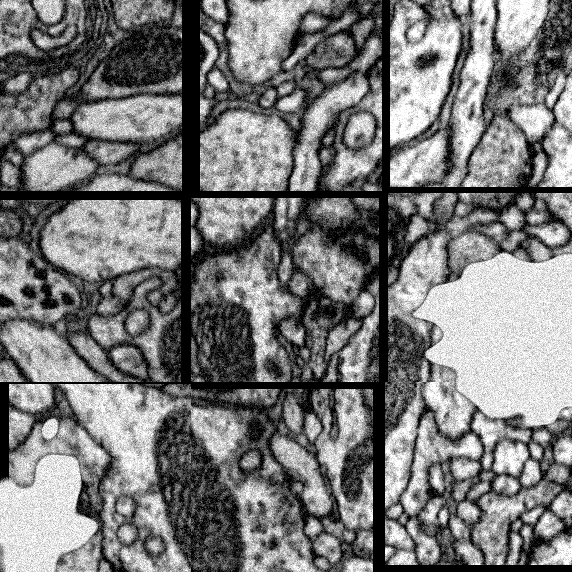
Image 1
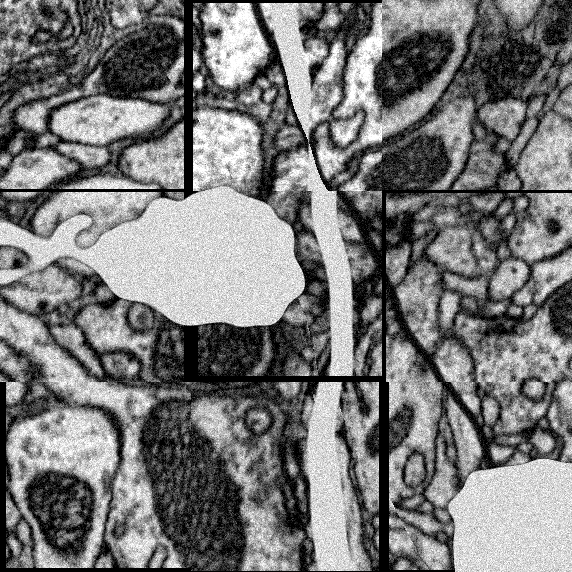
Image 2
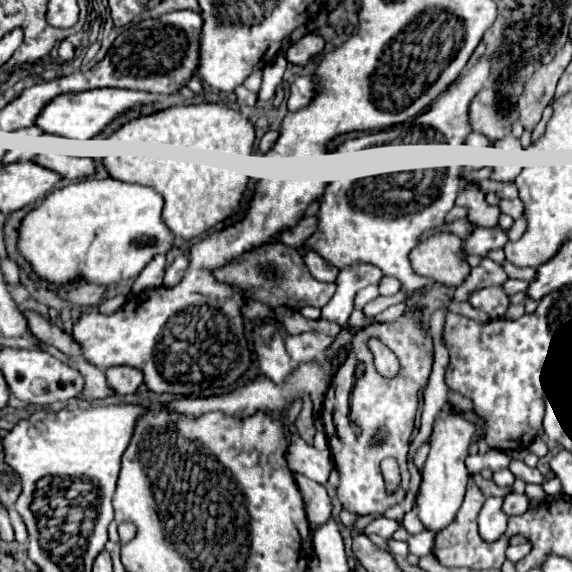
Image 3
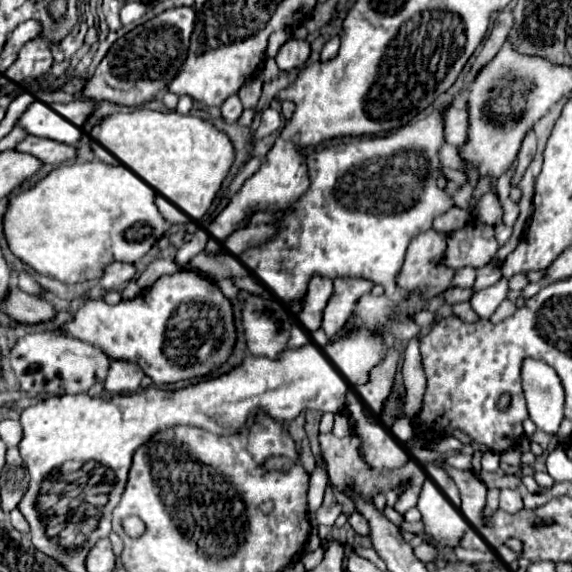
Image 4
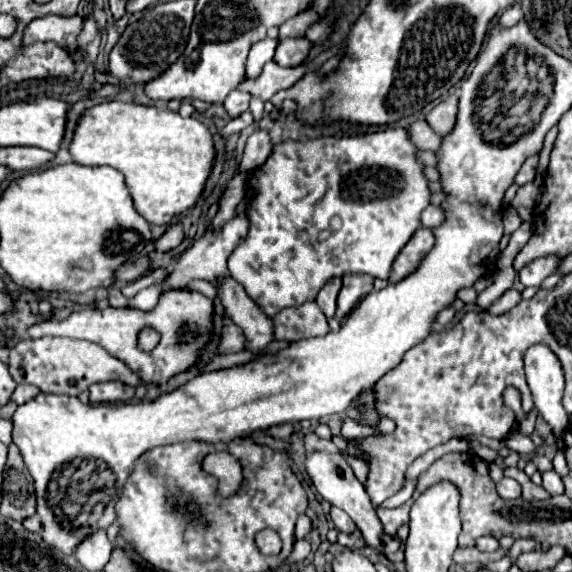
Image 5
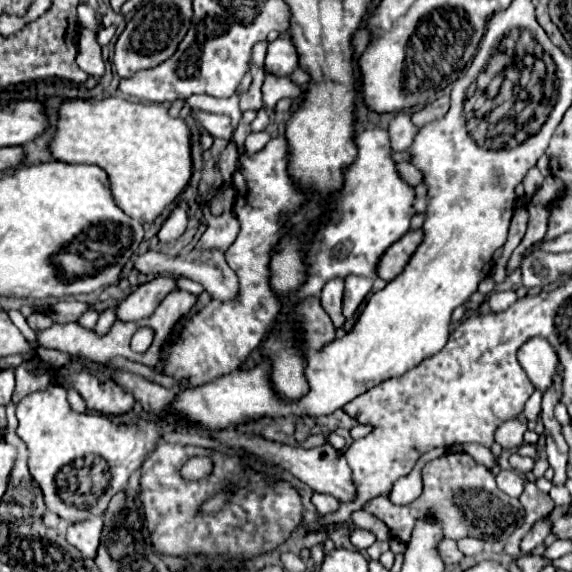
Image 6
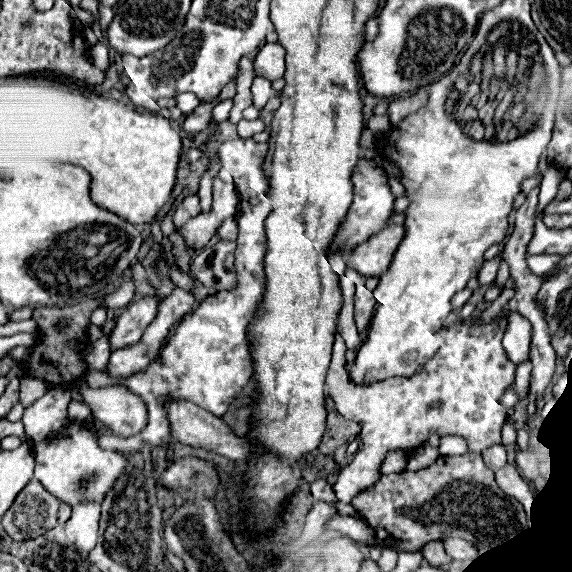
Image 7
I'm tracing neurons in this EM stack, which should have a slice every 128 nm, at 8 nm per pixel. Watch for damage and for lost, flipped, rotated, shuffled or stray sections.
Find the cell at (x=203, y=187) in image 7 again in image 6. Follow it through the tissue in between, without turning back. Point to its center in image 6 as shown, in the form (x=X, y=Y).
(x=222, y=232)

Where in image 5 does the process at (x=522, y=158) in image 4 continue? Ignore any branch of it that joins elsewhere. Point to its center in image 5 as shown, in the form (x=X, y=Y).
(x=527, y=174)

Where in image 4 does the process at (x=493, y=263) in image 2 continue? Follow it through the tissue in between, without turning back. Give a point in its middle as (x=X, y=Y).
(x=425, y=267)

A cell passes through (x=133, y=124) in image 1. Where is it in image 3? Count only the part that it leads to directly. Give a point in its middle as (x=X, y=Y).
(x=80, y=117)

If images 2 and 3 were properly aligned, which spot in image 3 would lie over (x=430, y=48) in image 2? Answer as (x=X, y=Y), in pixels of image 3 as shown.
(x=433, y=42)

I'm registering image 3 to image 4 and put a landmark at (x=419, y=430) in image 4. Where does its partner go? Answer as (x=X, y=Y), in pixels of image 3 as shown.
(x=429, y=425)

